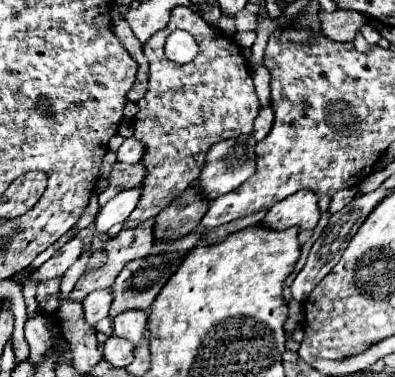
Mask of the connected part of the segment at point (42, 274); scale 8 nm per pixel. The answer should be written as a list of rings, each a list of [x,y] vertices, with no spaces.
[[[73,237],[49,261],[45,261],[41,267],[37,267],[31,273],[31,279],[41,283],[41,281],[49,281],[49,279],[63,275],[79,259],[81,251],[83,251],[83,241],[79,237]]]

